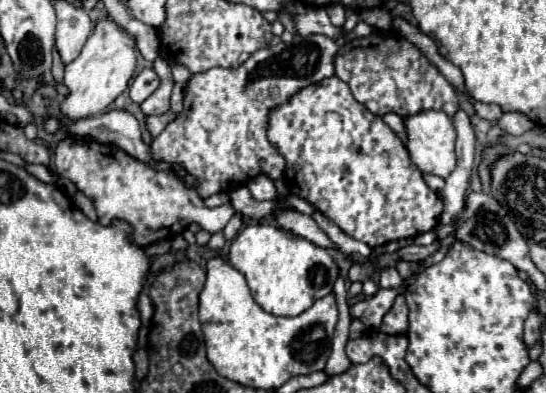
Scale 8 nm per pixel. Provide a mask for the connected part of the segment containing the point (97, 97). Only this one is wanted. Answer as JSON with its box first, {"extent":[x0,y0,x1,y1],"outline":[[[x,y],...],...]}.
{"extent":[61,18,137,120],"outline":[[[103,18],[95,24],[95,30],[87,38],[81,54],[65,66],[63,82],[69,86],[71,94],[61,98],[61,112],[69,120],[91,118],[103,114],[107,106],[127,90],[129,80],[135,72],[137,56],[135,56],[135,38],[127,34],[113,18]]]}

